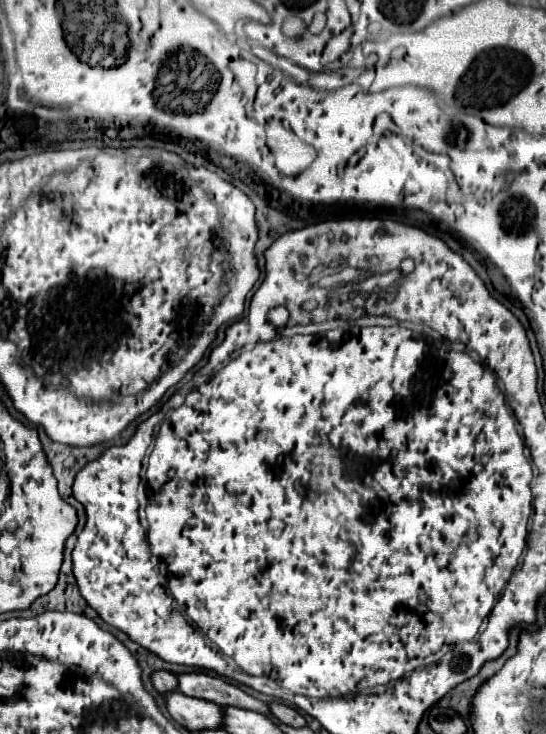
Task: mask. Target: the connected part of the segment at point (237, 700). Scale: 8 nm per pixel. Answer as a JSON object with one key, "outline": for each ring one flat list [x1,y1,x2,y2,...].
{"outline":[[183,673,177,677,179,677,179,691,185,695,213,701,219,705,231,705,231,707,241,707,263,715,271,715,267,703,247,695,243,689,221,677,211,677,205,673]]}

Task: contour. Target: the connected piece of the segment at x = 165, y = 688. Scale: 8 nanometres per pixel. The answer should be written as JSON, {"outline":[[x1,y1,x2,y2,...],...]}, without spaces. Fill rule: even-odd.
{"outline":[[157,671,153,673,153,685,159,693,171,693,177,691,177,677,167,671]]}

